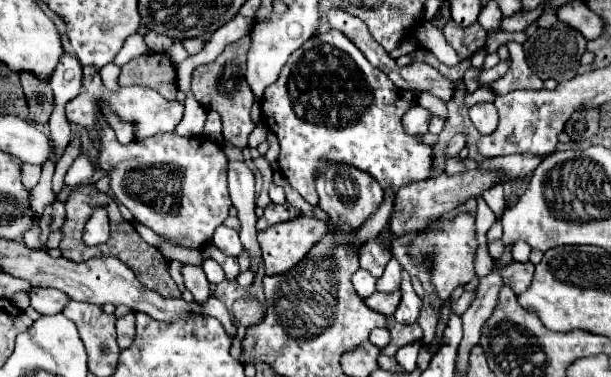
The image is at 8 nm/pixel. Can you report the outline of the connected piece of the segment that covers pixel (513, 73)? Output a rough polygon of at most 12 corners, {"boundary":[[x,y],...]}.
{"boundary":[[509,41],[513,63],[489,85],[495,95],[515,89],[541,89],[543,81],[529,69],[523,47]]}

